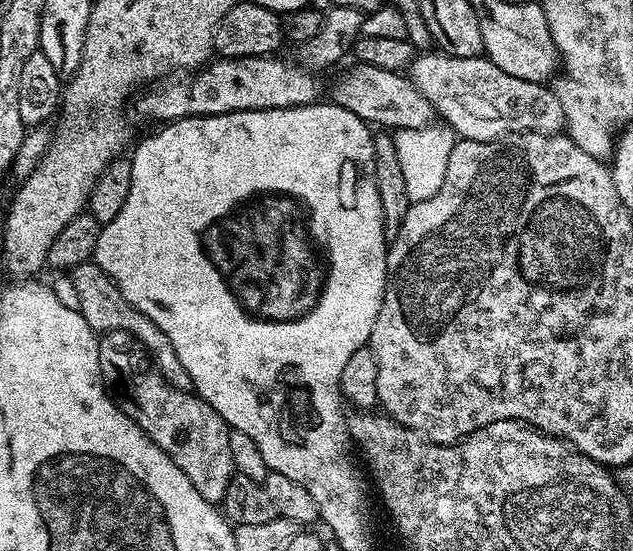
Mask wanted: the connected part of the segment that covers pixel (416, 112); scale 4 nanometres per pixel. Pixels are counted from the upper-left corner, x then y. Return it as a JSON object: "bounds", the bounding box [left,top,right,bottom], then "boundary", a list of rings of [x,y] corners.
{"bounds":[332,63,435,130],"boundary":[[[354,63],[350,72],[345,72],[333,84],[332,103],[343,106],[343,110],[351,110],[360,120],[370,126],[376,126],[381,130],[396,130],[398,128],[425,128],[434,123],[435,113],[431,102],[419,94],[419,90],[413,85],[408,75],[392,72],[391,70],[379,70],[379,66],[367,66]]]}

